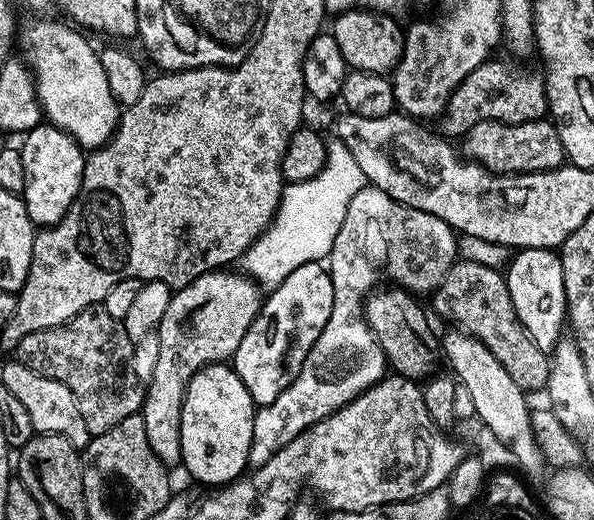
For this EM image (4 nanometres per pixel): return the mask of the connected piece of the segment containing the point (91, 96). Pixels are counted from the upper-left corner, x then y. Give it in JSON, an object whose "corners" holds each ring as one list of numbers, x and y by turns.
{"corners":[[34,19,23,33,21,30,21,56,33,76,43,118,64,130,83,150,93,151,113,137,120,116,120,104,109,90,99,50,93,49,86,42,86,35,77,28,50,20,54,19]]}

